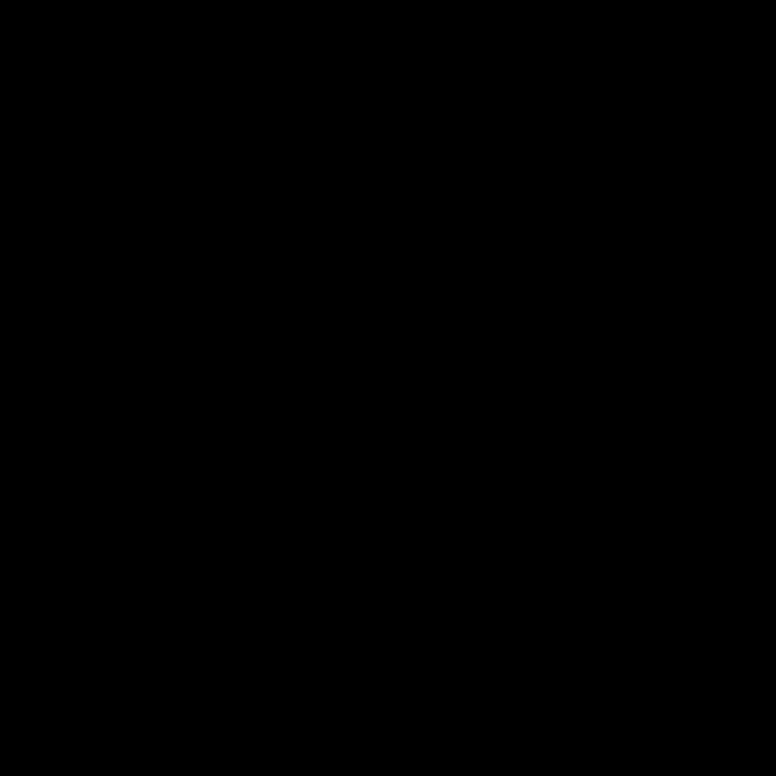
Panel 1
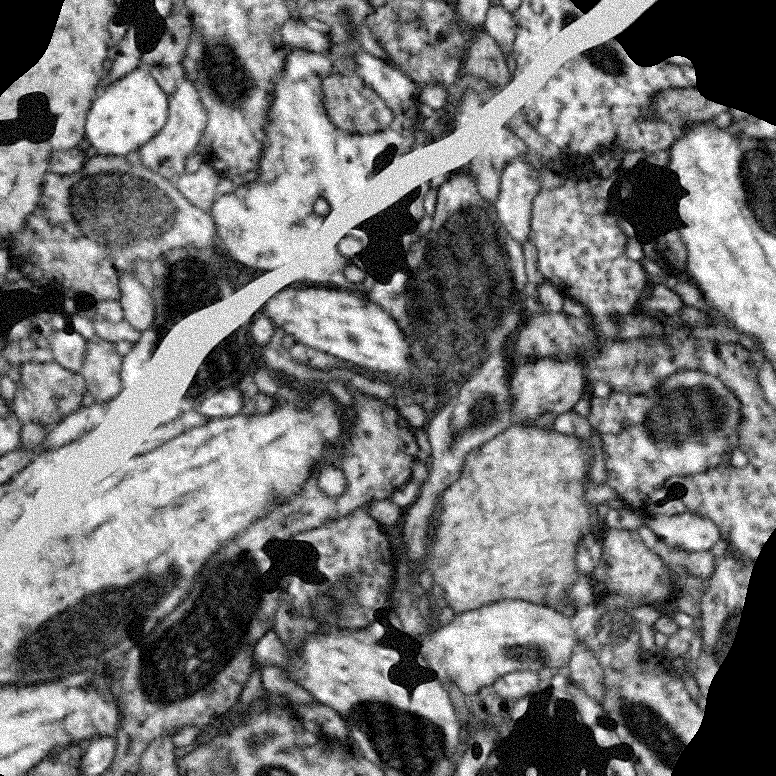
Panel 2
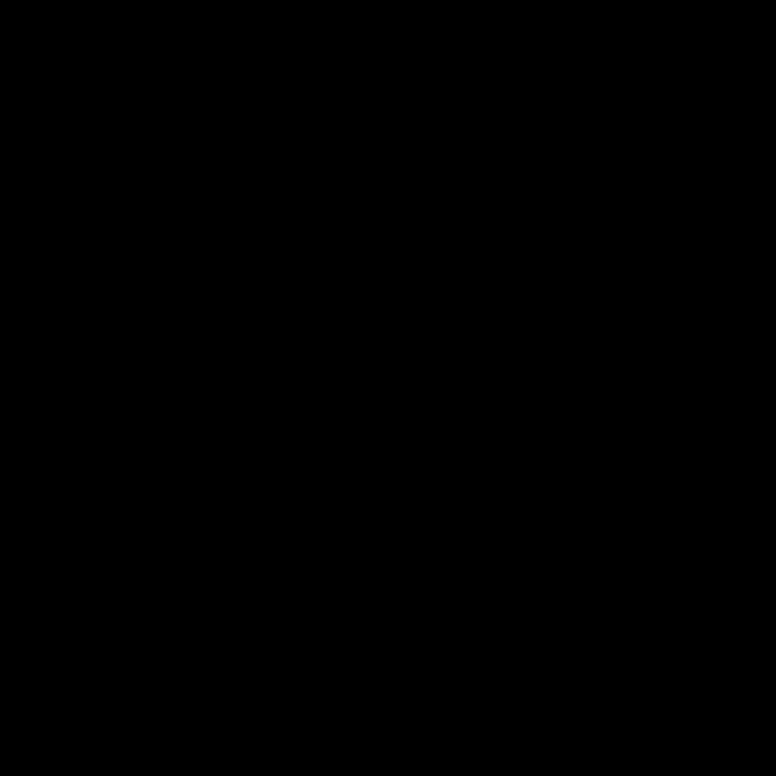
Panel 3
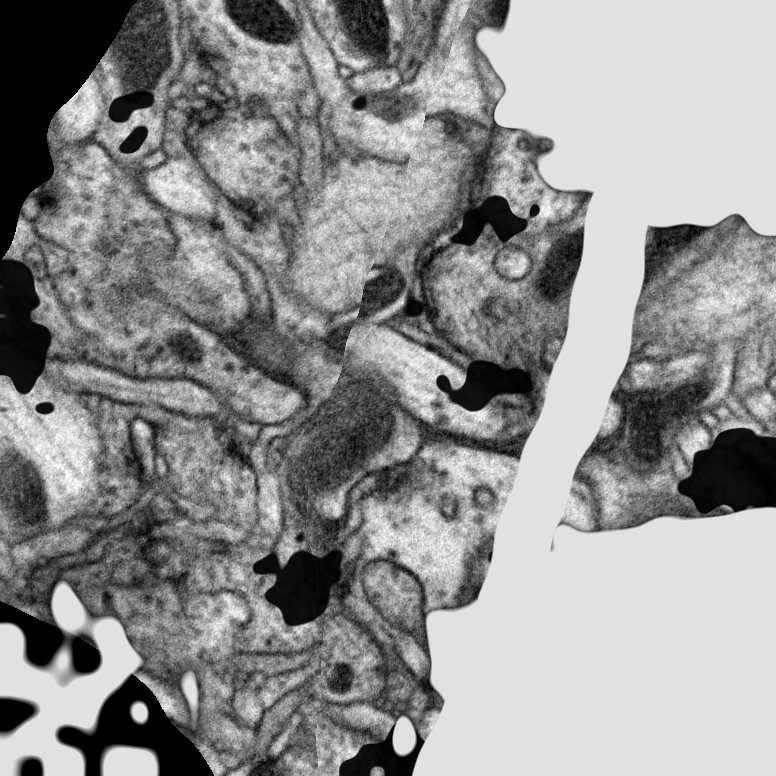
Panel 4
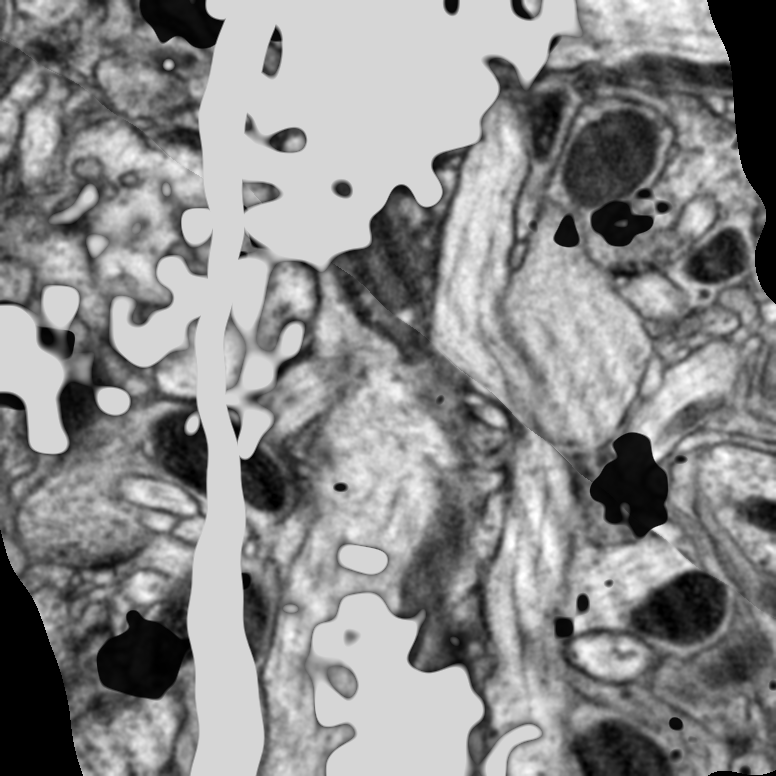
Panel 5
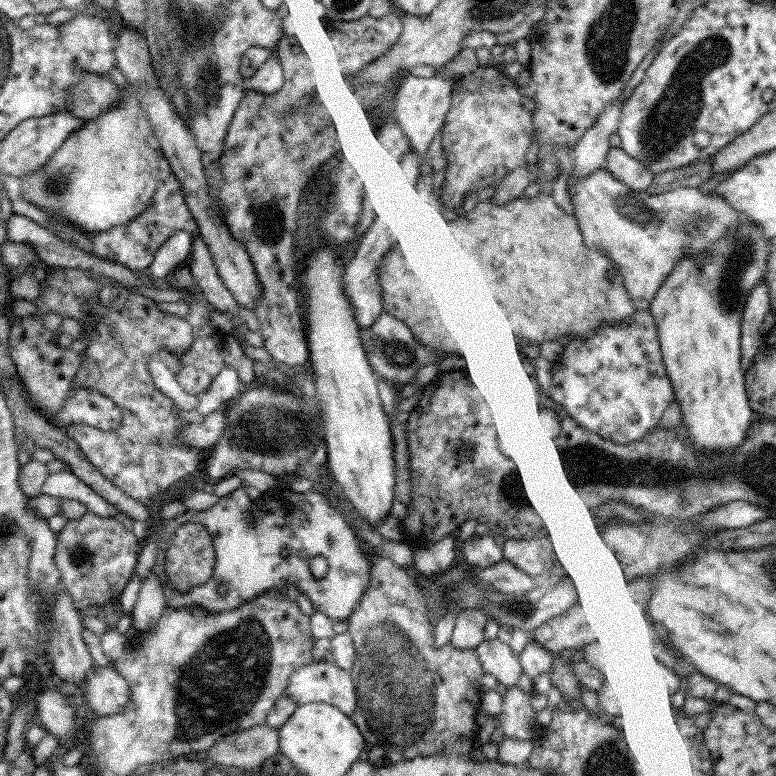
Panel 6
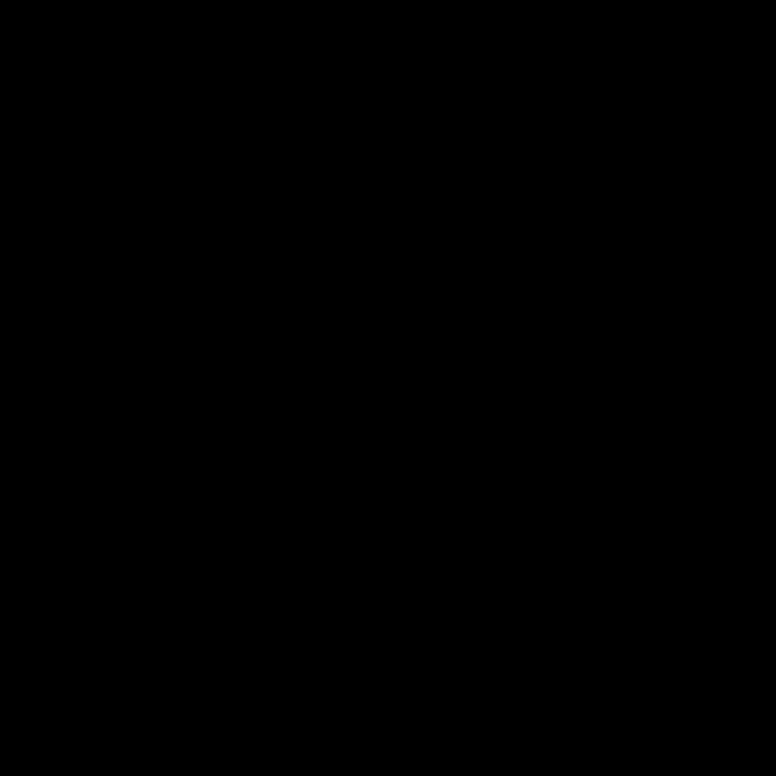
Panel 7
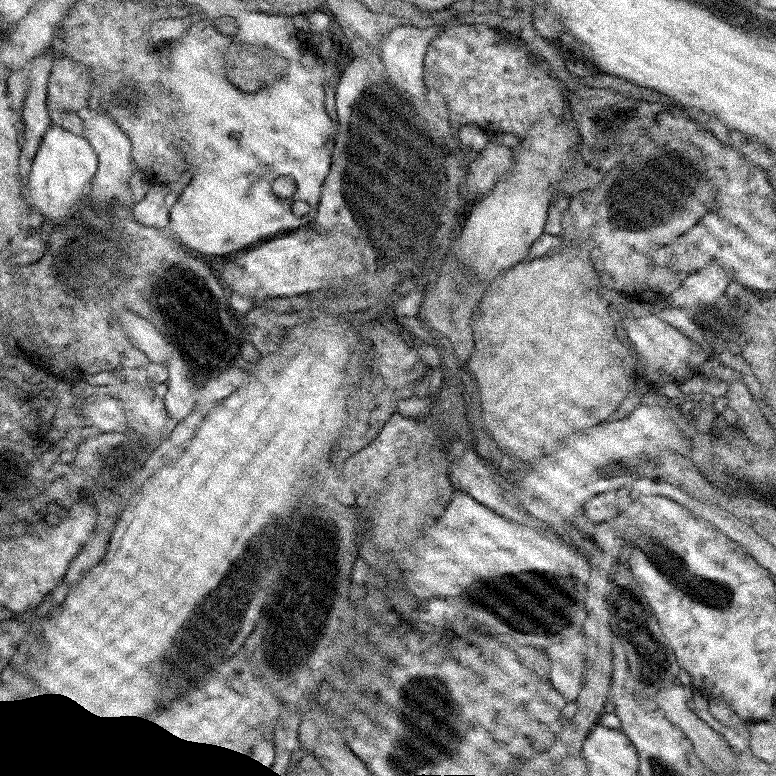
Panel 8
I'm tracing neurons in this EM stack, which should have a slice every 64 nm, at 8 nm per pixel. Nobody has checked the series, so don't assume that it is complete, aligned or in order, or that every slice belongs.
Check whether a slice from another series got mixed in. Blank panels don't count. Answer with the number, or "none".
none

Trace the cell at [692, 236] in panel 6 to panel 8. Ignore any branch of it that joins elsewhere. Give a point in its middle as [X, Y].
[603, 459]

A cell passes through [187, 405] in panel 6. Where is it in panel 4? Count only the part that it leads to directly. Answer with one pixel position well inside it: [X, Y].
[231, 533]

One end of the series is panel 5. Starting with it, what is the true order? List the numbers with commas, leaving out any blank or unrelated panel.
5, 8, 2, 4, 6

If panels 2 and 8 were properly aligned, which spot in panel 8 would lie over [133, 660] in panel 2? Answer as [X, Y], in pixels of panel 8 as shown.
[252, 647]

